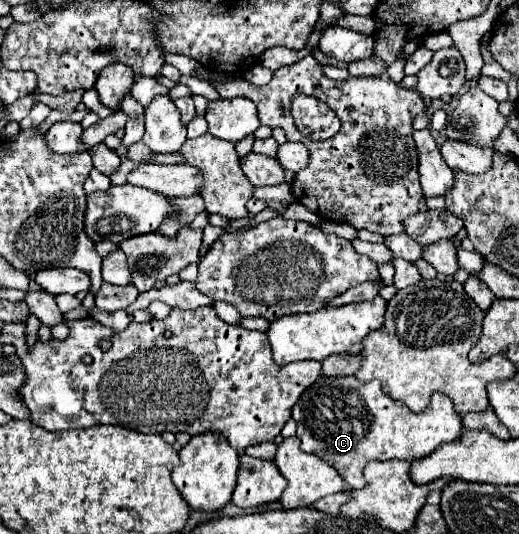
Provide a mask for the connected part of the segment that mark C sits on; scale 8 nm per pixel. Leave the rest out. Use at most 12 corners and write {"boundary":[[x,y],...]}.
{"boundary":[[319,376],[293,406],[307,454],[365,486],[463,428],[439,392],[415,414],[377,380]]}

